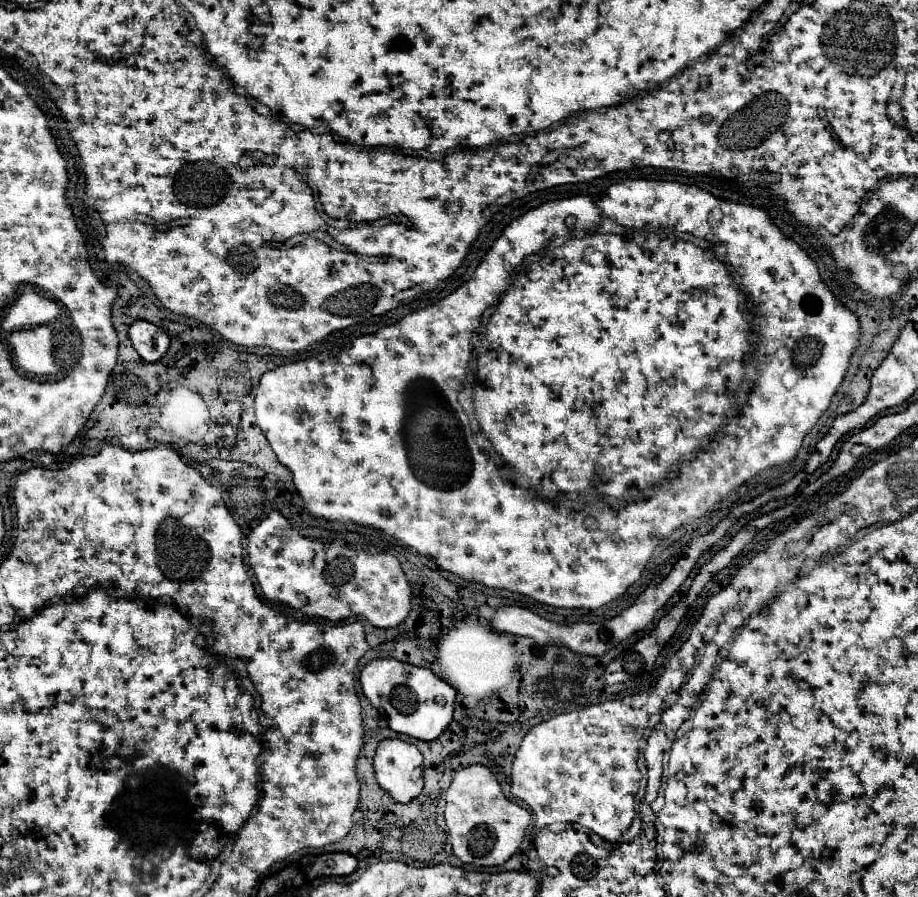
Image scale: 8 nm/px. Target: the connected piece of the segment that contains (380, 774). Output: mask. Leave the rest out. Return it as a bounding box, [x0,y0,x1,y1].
[375,740,423,804]

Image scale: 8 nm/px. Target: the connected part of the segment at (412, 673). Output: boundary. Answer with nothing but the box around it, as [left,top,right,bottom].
[361,658,455,742]

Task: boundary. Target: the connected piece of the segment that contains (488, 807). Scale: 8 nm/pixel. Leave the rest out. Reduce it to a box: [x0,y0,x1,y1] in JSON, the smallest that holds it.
[445,764,531,866]

